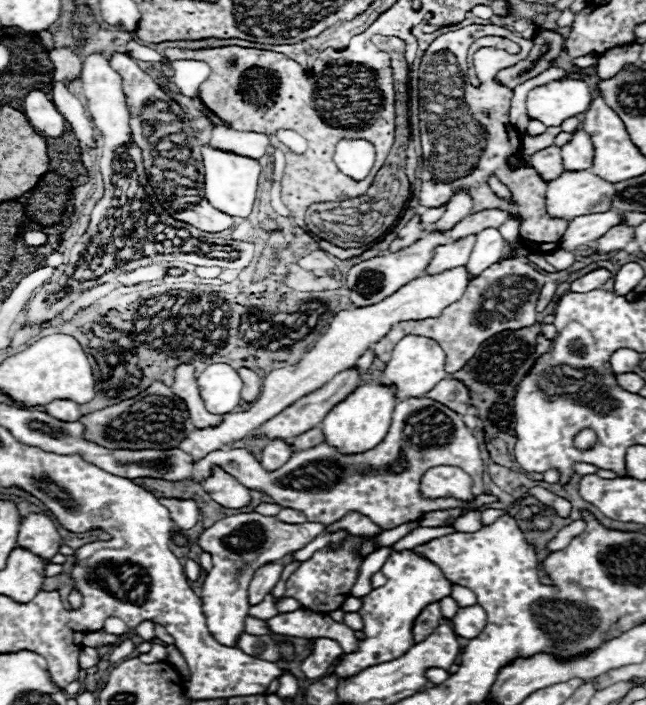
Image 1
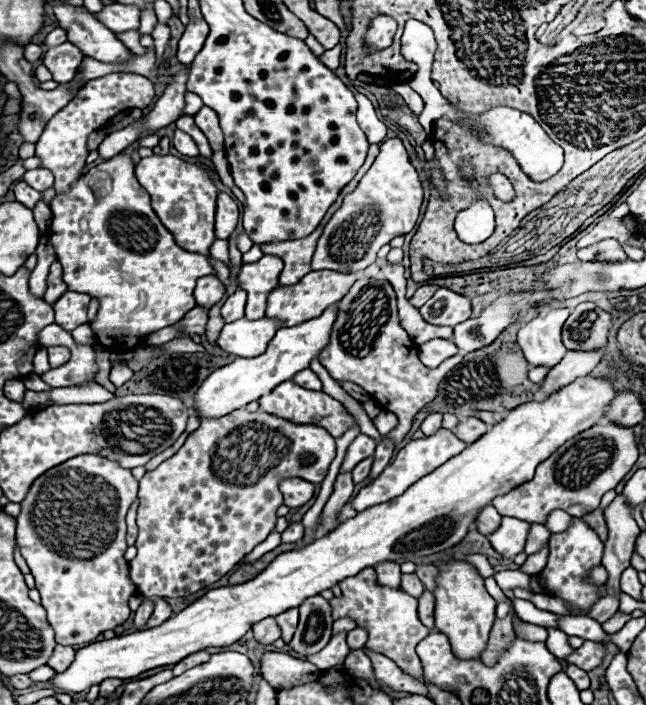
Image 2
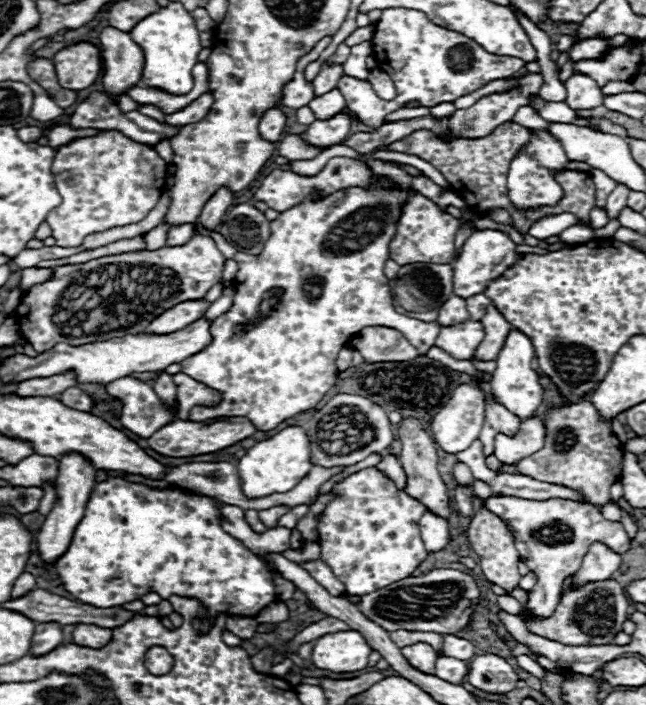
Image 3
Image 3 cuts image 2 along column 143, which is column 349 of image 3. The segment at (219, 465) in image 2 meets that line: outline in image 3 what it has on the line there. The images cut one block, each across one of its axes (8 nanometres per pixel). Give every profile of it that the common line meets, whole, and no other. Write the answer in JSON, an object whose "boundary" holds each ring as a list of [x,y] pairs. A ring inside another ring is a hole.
{"boundary":[[[366,468],[352,474],[346,482],[336,484],[340,494],[332,500],[318,524],[322,560],[328,562],[334,574],[344,582],[348,596],[364,596],[408,578],[428,556],[420,540],[418,520],[426,508],[400,492],[392,480],[384,478],[376,468]]]}

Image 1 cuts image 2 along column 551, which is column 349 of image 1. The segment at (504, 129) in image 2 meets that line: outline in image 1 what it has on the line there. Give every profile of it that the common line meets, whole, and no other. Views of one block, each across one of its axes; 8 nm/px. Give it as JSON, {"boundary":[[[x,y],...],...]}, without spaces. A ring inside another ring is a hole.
{"boundary":[[[358,138],[358,140],[340,140],[336,146],[334,162],[336,166],[350,178],[362,180],[370,174],[370,168],[374,166],[376,150],[374,144]]]}

